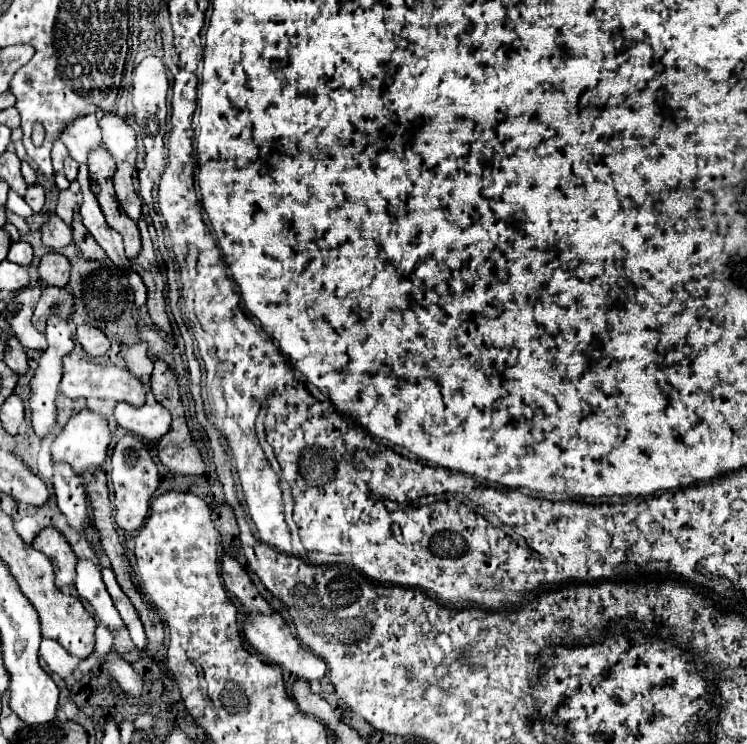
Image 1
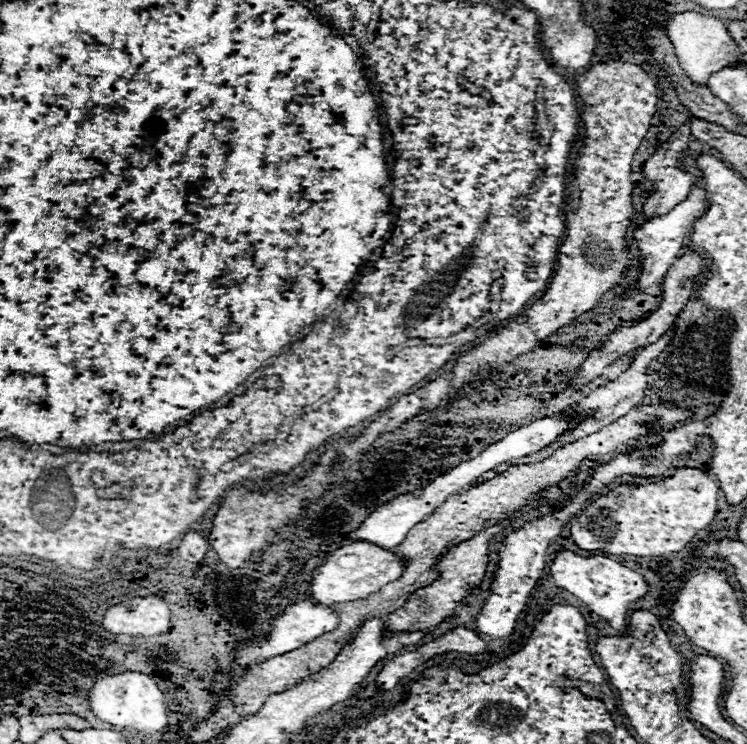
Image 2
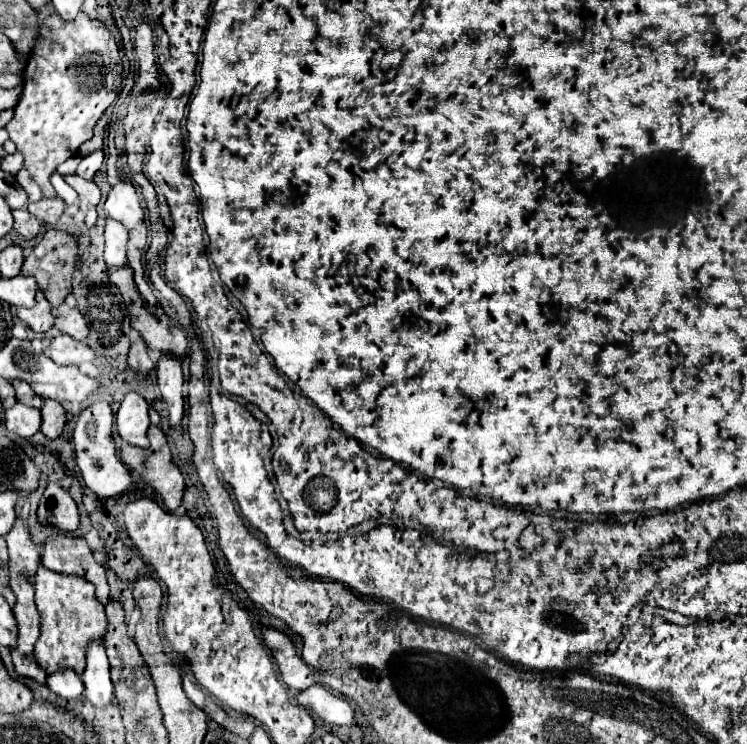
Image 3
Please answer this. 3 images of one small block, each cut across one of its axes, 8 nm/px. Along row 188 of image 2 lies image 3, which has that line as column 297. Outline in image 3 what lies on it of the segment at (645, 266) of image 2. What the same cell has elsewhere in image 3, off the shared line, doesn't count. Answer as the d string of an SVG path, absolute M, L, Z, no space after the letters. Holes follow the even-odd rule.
M312 684L308 690L298 692L296 702L320 716L324 722L332 722L338 726L350 726L354 722L354 710L348 700L334 696L320 684Z

